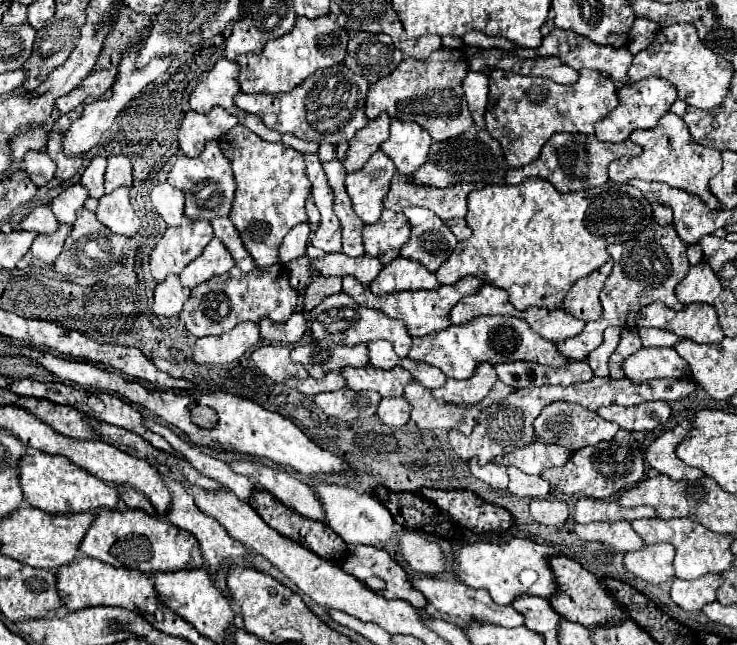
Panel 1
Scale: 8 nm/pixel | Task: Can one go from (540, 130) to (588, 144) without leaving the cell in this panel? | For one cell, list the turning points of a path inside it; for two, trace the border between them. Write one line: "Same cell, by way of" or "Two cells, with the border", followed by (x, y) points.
Two cells, with the border (509, 168), (523, 167), (535, 161), (540, 156), (542, 147), (554, 133), (568, 132), (595, 135)

